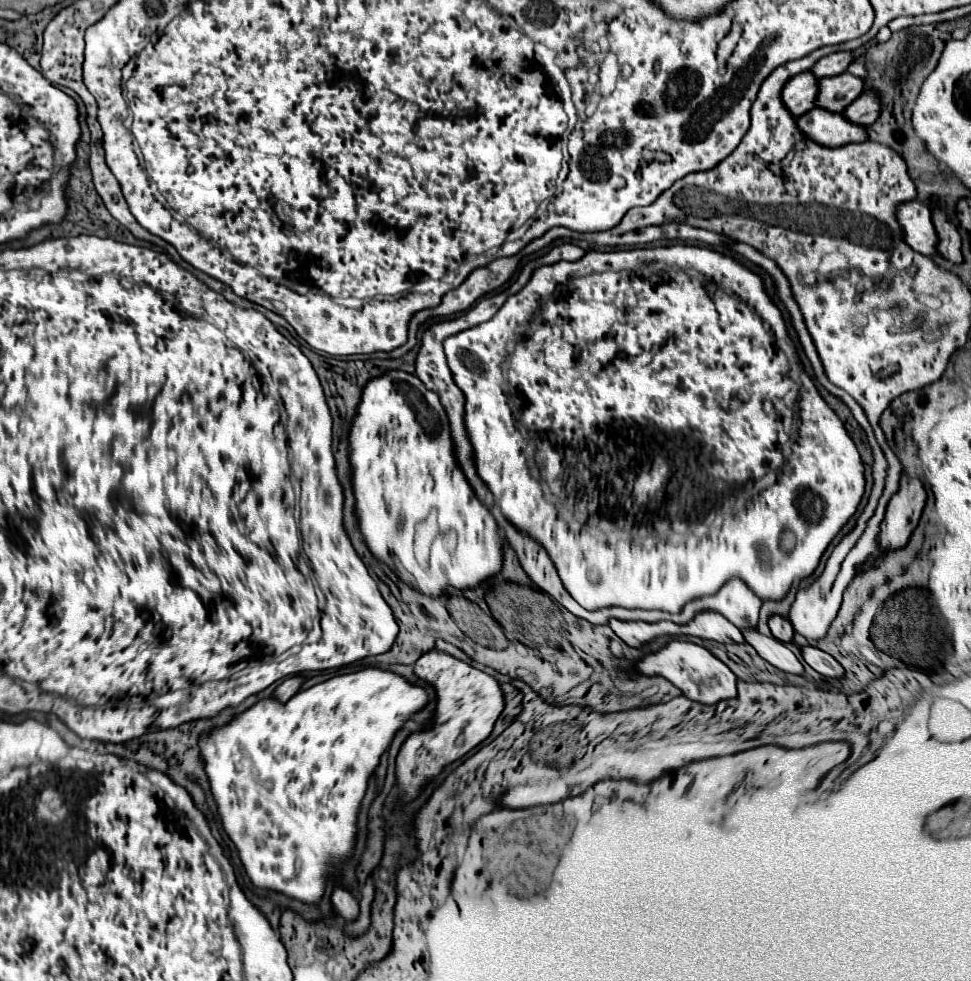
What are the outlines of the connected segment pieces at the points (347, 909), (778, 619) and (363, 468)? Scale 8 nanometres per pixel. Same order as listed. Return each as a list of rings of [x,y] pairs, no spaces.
[[[335,884],[333,894],[331,894],[331,902],[333,902],[333,906],[335,906],[335,910],[337,910],[339,916],[343,916],[345,920],[357,920],[357,916],[359,916],[359,904],[351,896],[349,890],[345,890],[343,886]]]
[[[771,616],[769,618],[769,628],[771,628],[771,634],[777,640],[781,640],[781,642],[791,642],[793,640],[795,630],[793,630],[791,622],[787,618],[783,618],[783,616]]]
[[[391,370],[381,378],[369,380],[351,426],[349,448],[361,532],[373,556],[383,560],[401,582],[427,596],[439,596],[447,586],[475,588],[499,570],[503,546],[499,528],[455,462],[449,420],[439,396],[423,390],[419,378]]]

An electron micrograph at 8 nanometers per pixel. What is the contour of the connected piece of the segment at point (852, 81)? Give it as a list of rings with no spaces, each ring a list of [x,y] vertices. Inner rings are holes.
[[[849,72],[831,78],[821,78],[817,84],[819,92],[815,106],[829,112],[843,112],[863,92],[863,80]]]

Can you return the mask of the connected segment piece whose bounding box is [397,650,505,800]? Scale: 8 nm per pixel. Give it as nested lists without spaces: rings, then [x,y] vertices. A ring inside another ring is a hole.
[[[437,650],[423,654],[415,662],[415,676],[435,688],[437,704],[429,728],[411,732],[397,754],[397,782],[403,792],[403,800],[415,798],[427,780],[435,778],[441,768],[481,744],[491,734],[493,724],[505,706],[503,692],[495,678],[449,654],[439,654]]]

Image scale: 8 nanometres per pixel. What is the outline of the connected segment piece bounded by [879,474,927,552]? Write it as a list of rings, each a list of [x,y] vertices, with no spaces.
[[[907,474],[901,476],[901,488],[891,498],[885,512],[885,520],[881,522],[881,552],[903,548],[907,544],[911,532],[917,528],[925,502],[927,492],[923,482]]]

